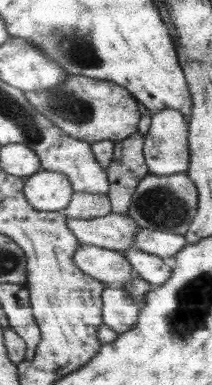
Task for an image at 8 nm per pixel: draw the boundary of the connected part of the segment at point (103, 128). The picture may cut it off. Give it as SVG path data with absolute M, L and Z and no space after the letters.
M68 75L67 80L53 90L24 91L31 96L31 105L45 115L65 133L75 138L85 139L91 145L102 140L114 143L138 131L141 112L138 100L124 86L111 81L100 81L89 77Z

